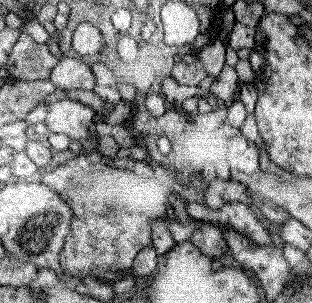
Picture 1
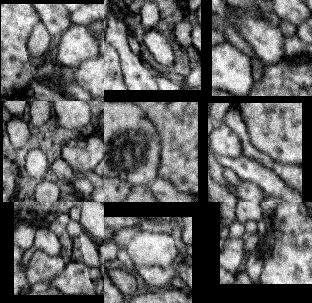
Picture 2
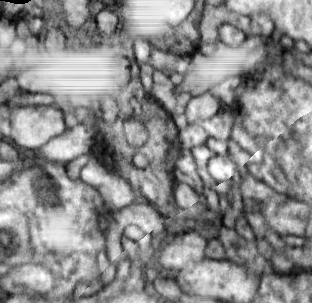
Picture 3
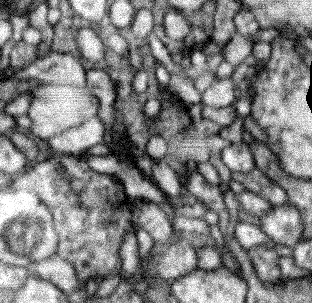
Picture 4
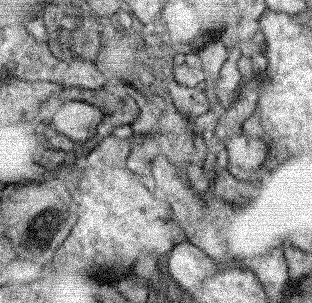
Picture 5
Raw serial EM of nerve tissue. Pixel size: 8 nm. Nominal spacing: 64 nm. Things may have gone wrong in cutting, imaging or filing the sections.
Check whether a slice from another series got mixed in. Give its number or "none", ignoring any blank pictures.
none

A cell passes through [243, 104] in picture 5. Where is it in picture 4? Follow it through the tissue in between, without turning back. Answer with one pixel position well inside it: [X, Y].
[232, 134]

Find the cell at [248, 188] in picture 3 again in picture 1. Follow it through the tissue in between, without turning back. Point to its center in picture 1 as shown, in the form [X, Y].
[272, 212]

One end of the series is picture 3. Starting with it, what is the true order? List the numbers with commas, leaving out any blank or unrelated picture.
3, 4, 2, 1, 5

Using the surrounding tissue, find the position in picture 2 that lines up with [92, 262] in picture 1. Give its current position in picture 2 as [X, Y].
[189, 178]

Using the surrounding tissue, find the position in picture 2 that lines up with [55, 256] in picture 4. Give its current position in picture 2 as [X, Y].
[152, 172]

